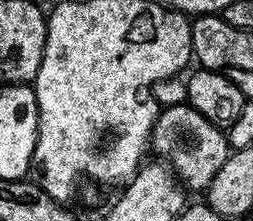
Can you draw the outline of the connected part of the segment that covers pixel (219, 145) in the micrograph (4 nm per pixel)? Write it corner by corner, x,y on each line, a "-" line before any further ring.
188,102
162,107
153,124
151,137
152,151
157,151
162,161
171,169
174,176
186,189
208,189
210,182
219,174
225,161
231,155
226,133
217,128
203,114
192,108

